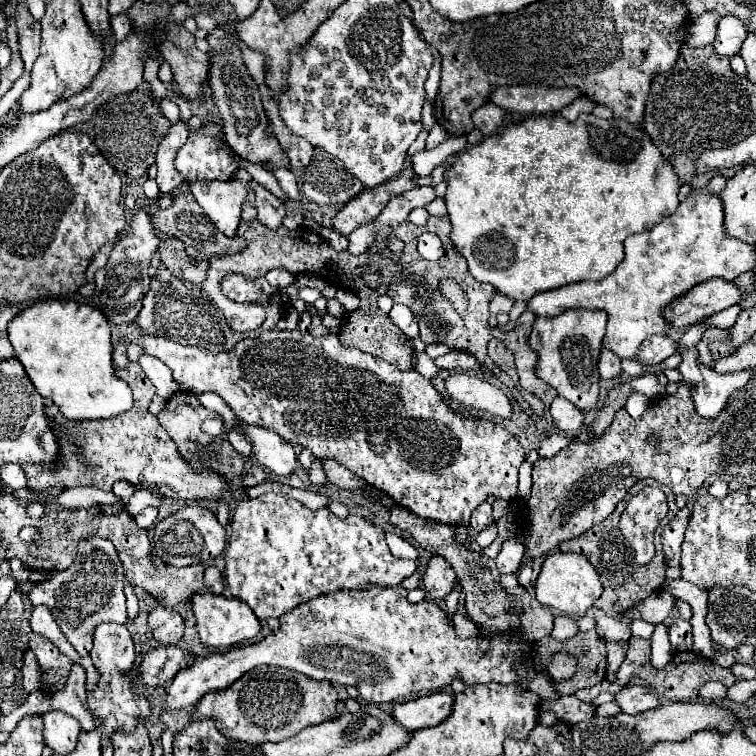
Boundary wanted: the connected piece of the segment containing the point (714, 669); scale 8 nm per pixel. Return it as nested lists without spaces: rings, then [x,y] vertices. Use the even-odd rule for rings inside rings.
[[[677,651],[673,655],[673,661],[663,669],[663,671],[655,671],[649,663],[639,671],[641,677],[649,679],[649,673],[657,675],[655,681],[651,681],[651,687],[655,689],[655,693],[659,695],[659,699],[669,699],[669,701],[693,701],[699,697],[699,689],[707,683],[707,681],[719,681],[725,687],[731,687],[735,683],[735,677],[731,673],[731,669],[721,667],[715,661],[709,661],[693,651]]]

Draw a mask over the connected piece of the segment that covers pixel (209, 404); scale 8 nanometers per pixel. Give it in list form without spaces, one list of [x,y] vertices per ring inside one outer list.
[[[199,393],[197,399],[201,401],[201,405],[203,405],[205,409],[209,409],[209,411],[217,411],[217,413],[225,419],[227,429],[233,427],[233,423],[235,423],[235,415],[233,415],[233,411],[229,409],[229,405],[227,405],[219,395],[215,395],[215,393]]]

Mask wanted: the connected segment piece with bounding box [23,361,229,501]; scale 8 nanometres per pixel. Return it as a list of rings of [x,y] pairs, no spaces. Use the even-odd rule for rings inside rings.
[[[131,361],[125,369],[117,369],[117,377],[125,377],[133,389],[135,403],[133,407],[117,415],[113,419],[101,421],[67,421],[53,403],[45,403],[45,415],[51,421],[51,429],[55,431],[59,453],[57,465],[23,465],[27,485],[31,489],[47,491],[47,489],[69,489],[77,485],[89,485],[103,491],[111,491],[113,483],[119,479],[131,481],[139,489],[155,489],[165,497],[181,499],[181,501],[219,501],[229,493],[229,483],[220,474],[208,469],[193,471],[191,465],[181,459],[177,445],[165,433],[155,415],[149,413],[151,399],[155,395],[153,383],[141,371],[137,361]]]

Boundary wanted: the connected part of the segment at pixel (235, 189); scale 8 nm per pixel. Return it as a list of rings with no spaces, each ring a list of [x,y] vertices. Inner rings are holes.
[[[193,181],[189,191],[203,207],[205,215],[217,225],[219,231],[233,237],[241,219],[241,207],[249,193],[247,185],[239,181]]]

